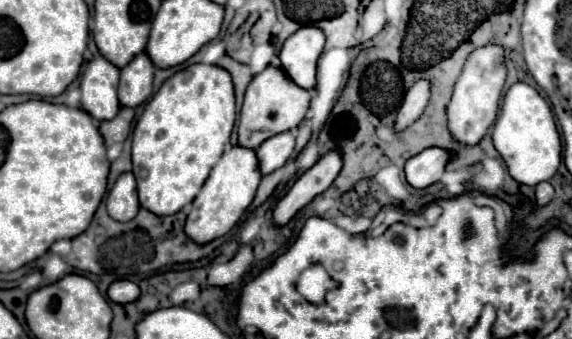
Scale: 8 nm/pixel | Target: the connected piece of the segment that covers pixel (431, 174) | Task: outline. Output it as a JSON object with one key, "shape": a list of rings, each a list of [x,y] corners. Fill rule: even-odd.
{"shape":[[[438,146],[426,148],[420,154],[412,156],[406,166],[406,180],[414,186],[414,188],[426,188],[434,182],[438,182],[446,170],[446,164],[450,162],[450,152]]]}

